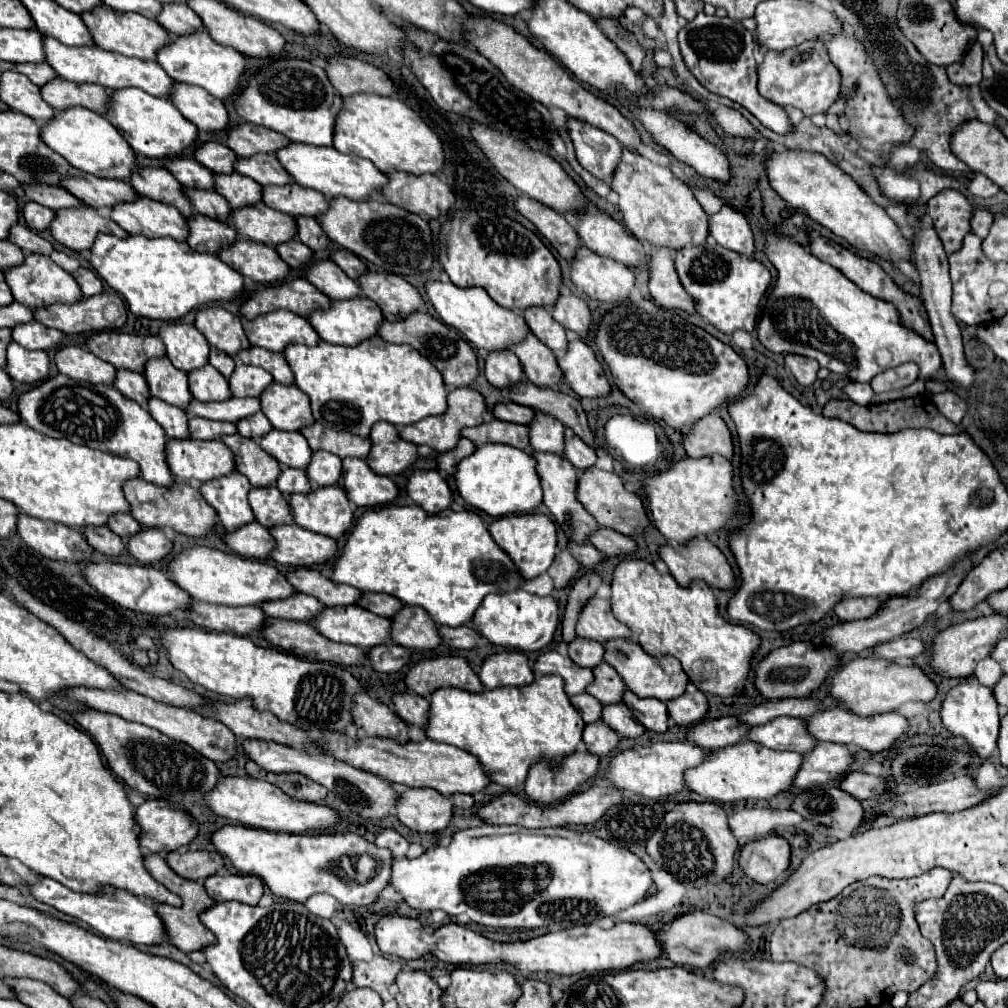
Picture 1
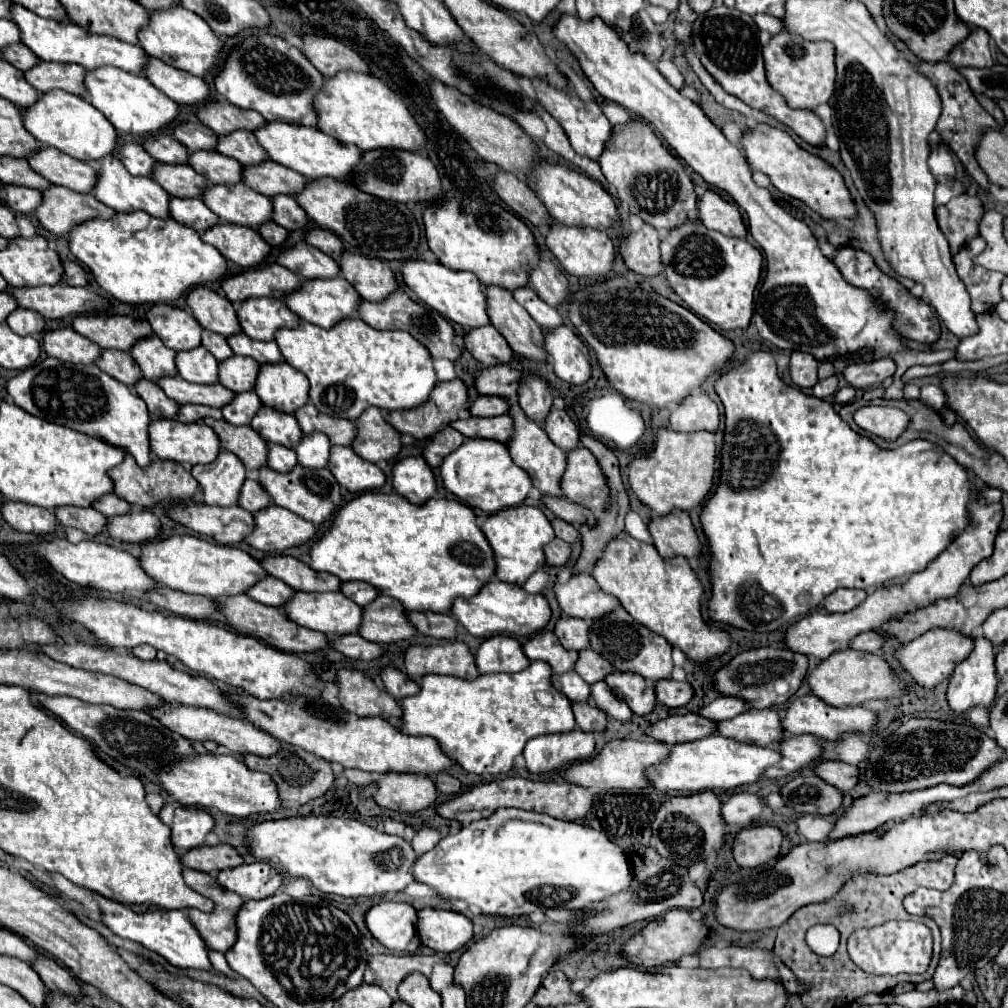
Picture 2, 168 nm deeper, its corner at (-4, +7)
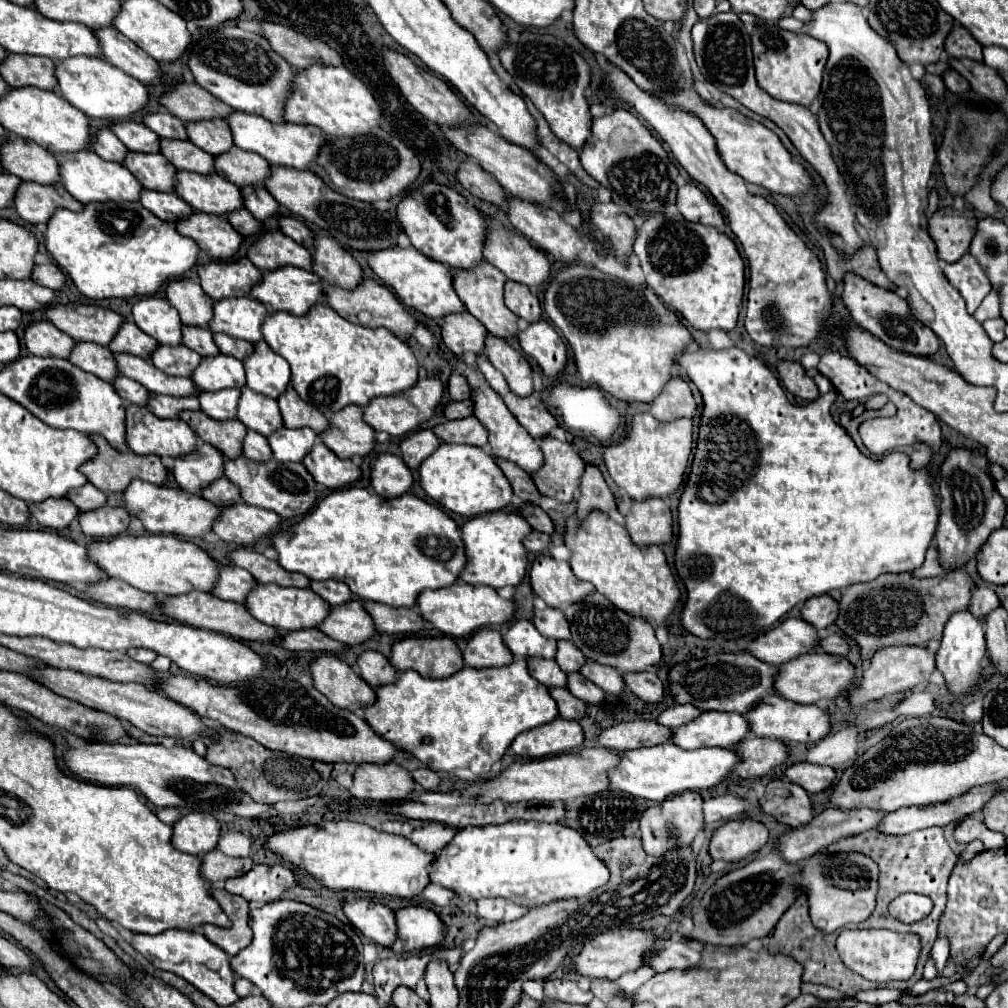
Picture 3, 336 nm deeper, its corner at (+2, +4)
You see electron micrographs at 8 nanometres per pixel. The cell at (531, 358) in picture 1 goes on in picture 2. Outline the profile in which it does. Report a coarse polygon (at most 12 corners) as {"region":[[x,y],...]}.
{"region":[[484,287],[492,325],[512,351],[548,359],[538,323],[510,291]]}

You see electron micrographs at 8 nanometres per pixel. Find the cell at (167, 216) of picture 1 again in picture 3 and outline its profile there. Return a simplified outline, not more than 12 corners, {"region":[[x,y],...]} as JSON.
{"region":[[92,150],[62,154],[60,184],[78,202],[140,198],[138,180]]}

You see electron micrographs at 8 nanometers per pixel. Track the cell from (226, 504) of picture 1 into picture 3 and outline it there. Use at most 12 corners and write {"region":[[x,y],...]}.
{"region":[[198,442],[174,460],[172,474],[182,490],[200,488],[222,476],[224,456]]}

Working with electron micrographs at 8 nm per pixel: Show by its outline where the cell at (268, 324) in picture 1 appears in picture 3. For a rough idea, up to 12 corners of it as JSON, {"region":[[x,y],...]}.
{"region":[[214,302],[212,332],[248,342],[262,340],[268,310],[262,302]]}

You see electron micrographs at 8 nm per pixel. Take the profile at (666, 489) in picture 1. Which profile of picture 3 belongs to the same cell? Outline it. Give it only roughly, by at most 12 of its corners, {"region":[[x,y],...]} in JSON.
{"region":[[634,414],[626,438],[602,454],[632,500],[682,488],[692,454],[688,418]]}

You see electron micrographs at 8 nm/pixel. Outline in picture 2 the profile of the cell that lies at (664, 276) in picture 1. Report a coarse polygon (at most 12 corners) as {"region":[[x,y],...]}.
{"region":[[654,227],[620,245],[628,269],[660,275],[660,235]]}

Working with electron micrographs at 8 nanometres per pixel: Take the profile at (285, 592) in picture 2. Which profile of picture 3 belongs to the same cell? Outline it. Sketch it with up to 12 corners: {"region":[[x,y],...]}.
{"region":[[238,566],[220,568],[210,594],[244,602],[256,580]]}

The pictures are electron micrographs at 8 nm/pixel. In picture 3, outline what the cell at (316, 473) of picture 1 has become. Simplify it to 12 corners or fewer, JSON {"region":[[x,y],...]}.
{"region":[[280,428],[268,436],[272,456],[300,462],[314,442],[312,428]]}

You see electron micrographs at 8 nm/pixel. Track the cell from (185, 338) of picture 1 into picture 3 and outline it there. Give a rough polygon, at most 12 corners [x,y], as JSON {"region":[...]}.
{"region":[[146,296],[132,318],[160,344],[182,344],[182,322],[166,298]]}

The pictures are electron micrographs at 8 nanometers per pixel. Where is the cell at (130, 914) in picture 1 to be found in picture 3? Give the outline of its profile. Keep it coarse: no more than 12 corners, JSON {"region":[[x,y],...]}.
{"region":[[202,932],[138,936],[156,968],[218,1006],[240,1000],[230,956]]}

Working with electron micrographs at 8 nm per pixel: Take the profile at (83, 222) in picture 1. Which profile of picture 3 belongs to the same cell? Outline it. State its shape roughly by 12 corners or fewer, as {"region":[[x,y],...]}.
{"region":[[20,182],[16,212],[46,224],[56,208],[78,212],[82,204],[60,184]]}

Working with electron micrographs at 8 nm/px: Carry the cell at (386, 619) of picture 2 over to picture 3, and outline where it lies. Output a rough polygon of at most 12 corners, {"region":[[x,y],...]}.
{"region":[[358,600],[332,606],[316,626],[354,646],[376,630]]}

